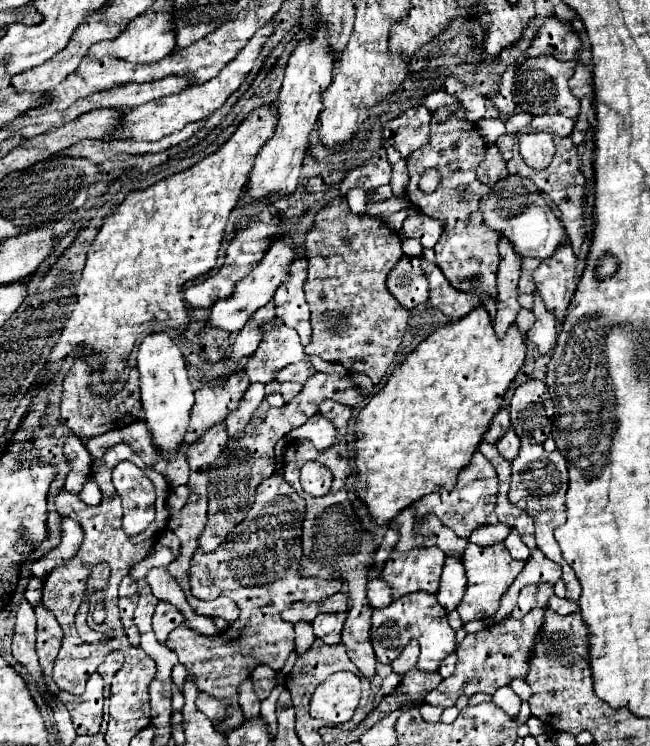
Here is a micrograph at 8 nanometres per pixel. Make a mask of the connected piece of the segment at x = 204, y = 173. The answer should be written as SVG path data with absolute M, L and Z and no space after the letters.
M273 106L257 108L215 154L143 192L131 192L125 202L105 218L87 252L87 262L75 288L75 308L47 356L45 372L37 378L43 392L51 380L57 378L61 362L79 344L103 354L103 382L111 384L119 380L137 338L145 334L153 322L175 330L189 326L191 320L181 290L185 282L209 274L215 268L227 218L237 206L241 190L247 186L255 156L273 136L275 124L277 110Z

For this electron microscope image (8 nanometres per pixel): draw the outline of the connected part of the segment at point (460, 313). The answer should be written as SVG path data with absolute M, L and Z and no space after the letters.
M421 256L421 260L423 260L423 270L425 270L425 276L427 276L427 280L429 280L429 288L431 288L431 292L429 292L429 294L431 294L431 296L429 296L431 306L439 308L451 322L455 322L455 320L467 316L469 312L473 312L473 310L479 308L479 306L485 306L487 312L489 312L489 316L491 316L491 320L495 320L495 312L497 312L497 308L495 308L495 302L493 302L493 300L479 300L479 296L473 296L473 294L467 294L467 292L455 292L455 288L451 288L451 284L447 284L447 278L443 276L443 272L439 270L437 264L425 260L423 256Z

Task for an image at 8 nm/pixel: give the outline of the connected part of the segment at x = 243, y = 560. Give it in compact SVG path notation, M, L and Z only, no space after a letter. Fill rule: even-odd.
M277 462L277 472L259 484L245 520L227 534L223 544L213 552L197 548L189 566L191 594L201 600L215 600L221 594L233 600L237 596L241 618L217 634L217 638L201 636L181 624L169 632L165 642L169 650L179 656L187 674L195 676L197 690L233 702L233 716L225 722L227 728L235 724L235 720L245 720L237 702L239 684L249 678L251 670L259 664L267 664L279 672L293 650L293 626L281 620L281 612L293 602L321 602L343 588L343 580L339 578L307 578L299 572L305 500L285 482L281 468L283 462ZM259 544L263 544L263 548L259 548Z

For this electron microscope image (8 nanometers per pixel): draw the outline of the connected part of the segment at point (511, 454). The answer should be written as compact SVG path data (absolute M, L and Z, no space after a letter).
M509 428L509 430L503 434L503 438L499 438L497 448L499 448L499 454L501 454L503 458L507 458L507 460L513 460L513 458L517 456L517 452L519 452L519 436L515 434L513 428Z

